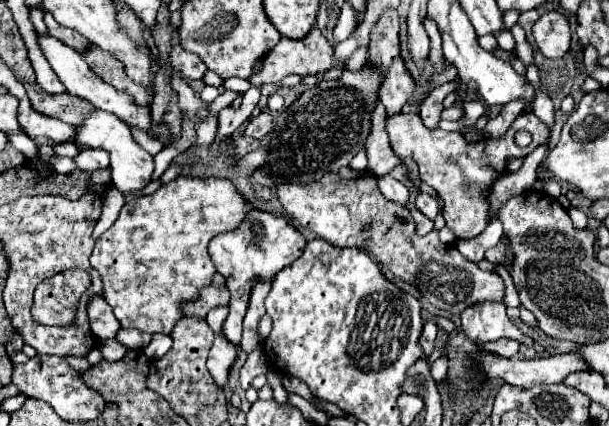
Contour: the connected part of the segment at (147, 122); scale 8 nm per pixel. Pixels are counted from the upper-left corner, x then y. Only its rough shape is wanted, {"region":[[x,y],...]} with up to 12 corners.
{"region":[[52,36],[38,42],[70,94],[152,130],[150,106],[112,88],[82,54]]}

